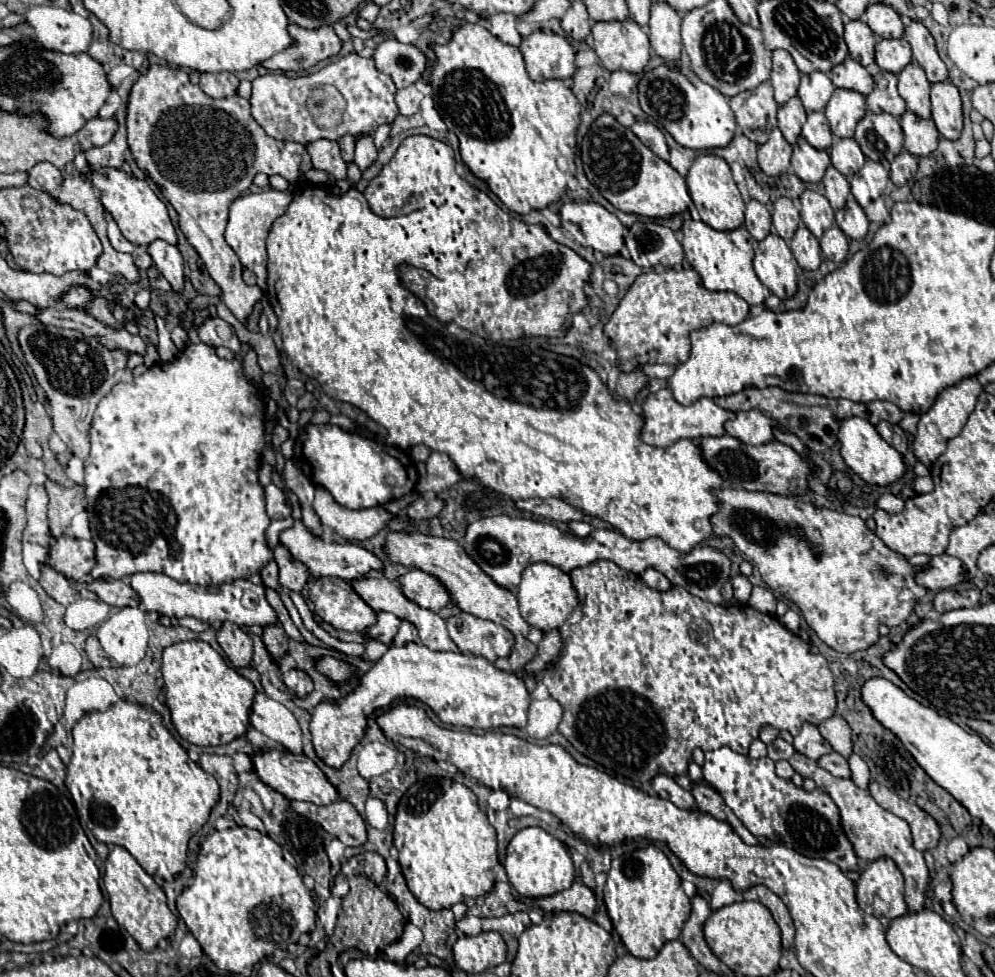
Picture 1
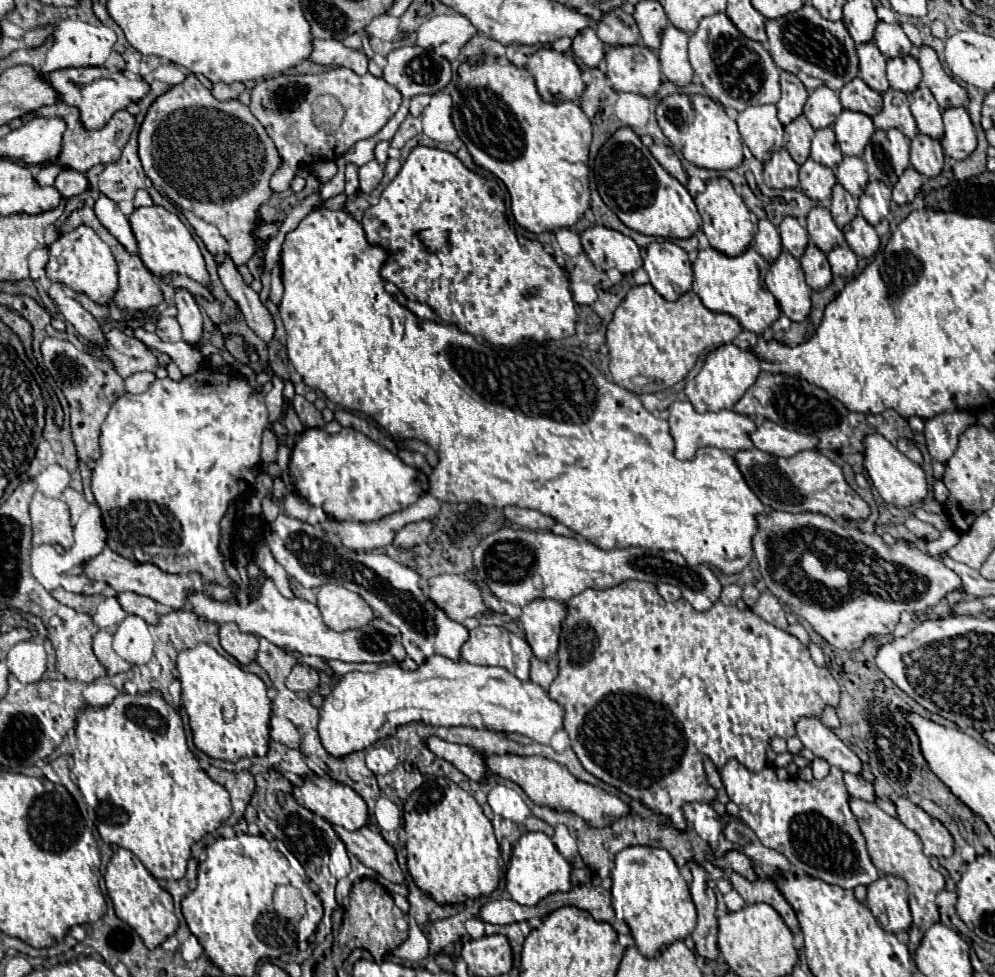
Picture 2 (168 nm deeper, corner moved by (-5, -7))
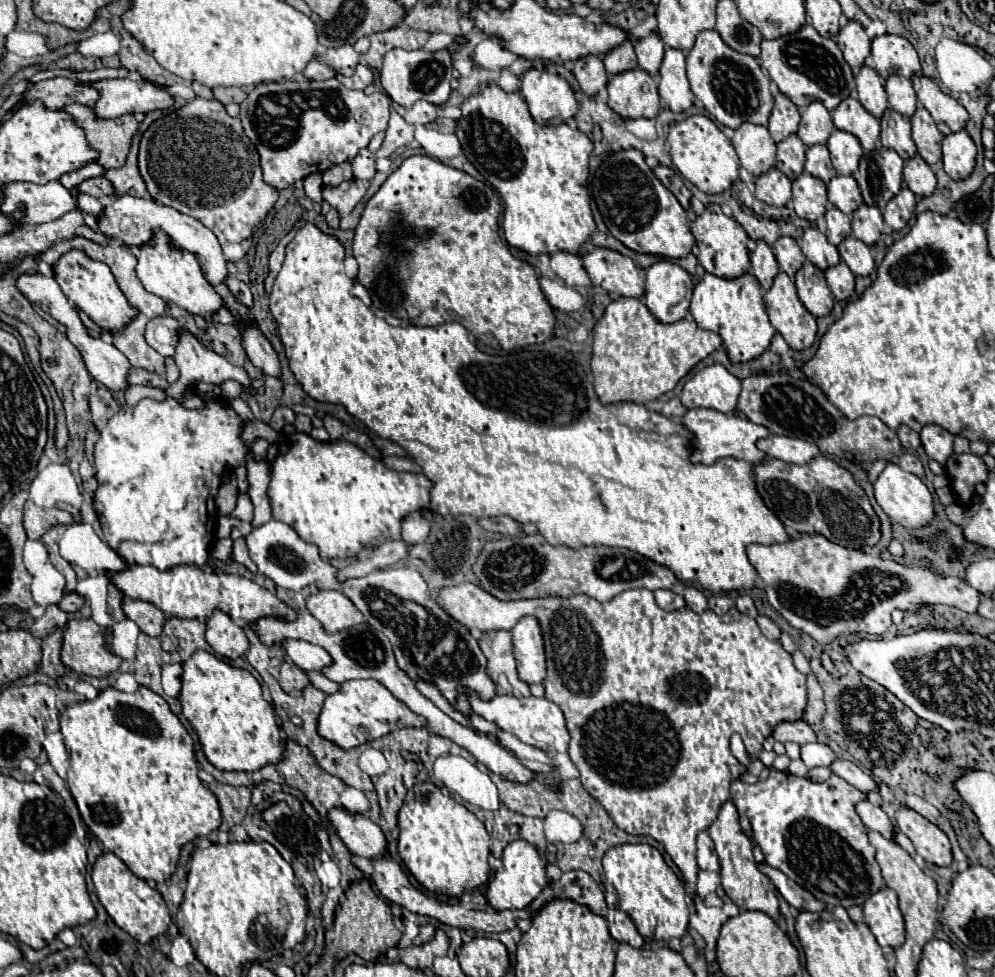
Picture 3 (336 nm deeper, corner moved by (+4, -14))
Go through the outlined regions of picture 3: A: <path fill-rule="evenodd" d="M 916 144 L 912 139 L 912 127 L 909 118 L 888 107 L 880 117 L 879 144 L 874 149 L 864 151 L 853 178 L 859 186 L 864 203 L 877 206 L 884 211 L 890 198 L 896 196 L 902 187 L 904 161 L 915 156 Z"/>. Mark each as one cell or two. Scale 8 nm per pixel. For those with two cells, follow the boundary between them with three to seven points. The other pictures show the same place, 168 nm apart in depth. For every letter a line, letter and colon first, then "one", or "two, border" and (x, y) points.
A: two, border (878, 144), (884, 147), (891, 147), (904, 160)

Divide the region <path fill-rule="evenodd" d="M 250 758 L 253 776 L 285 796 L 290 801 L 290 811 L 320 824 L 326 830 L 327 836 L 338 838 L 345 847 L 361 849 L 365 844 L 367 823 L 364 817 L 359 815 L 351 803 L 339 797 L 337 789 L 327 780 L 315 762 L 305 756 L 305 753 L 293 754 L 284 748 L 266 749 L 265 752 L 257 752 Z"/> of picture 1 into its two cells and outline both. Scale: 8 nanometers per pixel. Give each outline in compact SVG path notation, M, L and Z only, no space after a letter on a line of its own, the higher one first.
M284 748L266 749L265 752L257 752L250 758L253 764L253 776L271 787L272 790L285 796L288 801L312 802L319 806L331 804L340 798L337 789L327 780L315 762L305 756L305 753L293 754Z
M341 797L331 804L319 806L312 802L291 800L289 810L320 824L327 836L338 838L345 847L361 849L367 840L364 817Z

